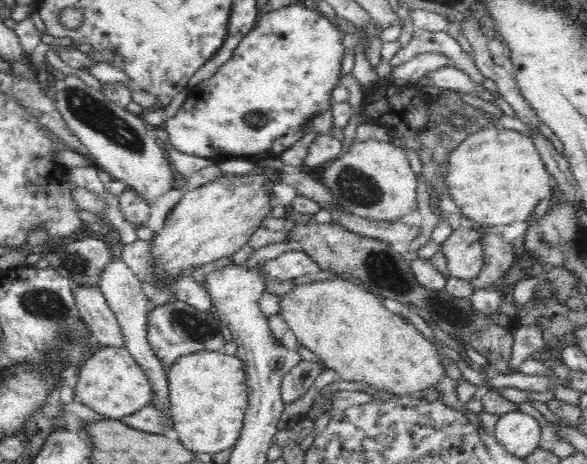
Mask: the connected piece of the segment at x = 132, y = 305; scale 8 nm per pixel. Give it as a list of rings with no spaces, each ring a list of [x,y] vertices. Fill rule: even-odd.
[[[111,258],[104,265],[99,278],[99,288],[120,324],[125,339],[126,351],[142,367],[144,375],[147,375],[151,388],[153,388],[151,405],[162,412],[167,412],[169,395],[167,372],[148,343],[148,314],[150,314],[153,307],[152,301],[144,293],[142,282],[122,258]]]

